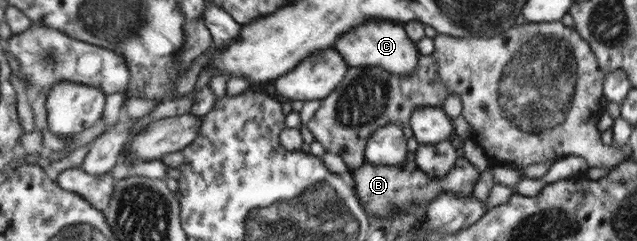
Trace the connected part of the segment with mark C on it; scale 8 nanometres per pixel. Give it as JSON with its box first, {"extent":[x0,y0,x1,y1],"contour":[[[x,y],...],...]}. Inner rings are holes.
{"extent":[335,19,421,76],"contour":[[[371,19],[352,28],[351,32],[338,41],[335,49],[343,54],[350,67],[380,67],[399,76],[410,76],[418,68],[421,55],[416,42],[410,40],[403,24],[386,19]]]}

